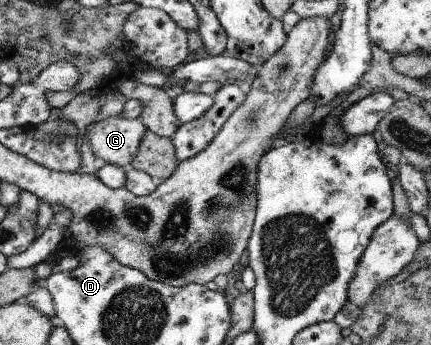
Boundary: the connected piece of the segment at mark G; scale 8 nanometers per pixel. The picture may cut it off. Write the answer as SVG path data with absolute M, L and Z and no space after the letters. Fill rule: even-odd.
M109 116L89 125L86 138L95 158L123 168L131 163L146 130L140 118Z

